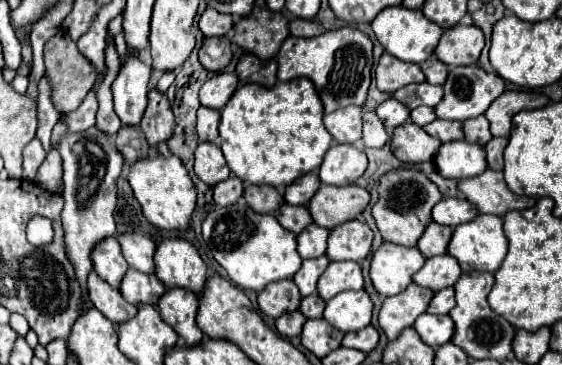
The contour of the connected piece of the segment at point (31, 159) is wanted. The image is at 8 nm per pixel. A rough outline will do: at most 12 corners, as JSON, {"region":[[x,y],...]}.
{"region":[[34,137],[22,151],[24,179],[34,175],[46,159],[46,149]]}

